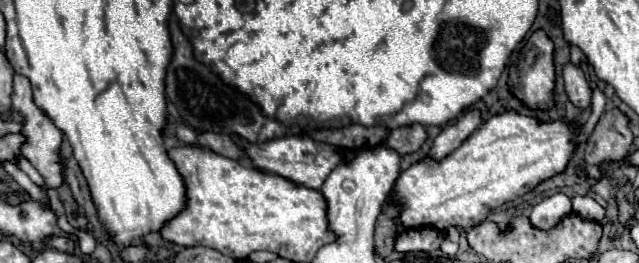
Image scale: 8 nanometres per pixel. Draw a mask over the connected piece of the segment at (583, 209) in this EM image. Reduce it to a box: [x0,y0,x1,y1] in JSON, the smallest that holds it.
[572,196,606,222]

